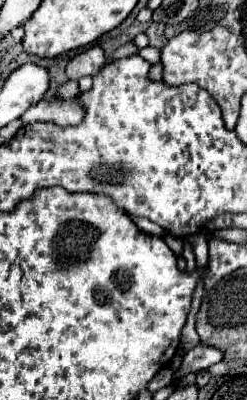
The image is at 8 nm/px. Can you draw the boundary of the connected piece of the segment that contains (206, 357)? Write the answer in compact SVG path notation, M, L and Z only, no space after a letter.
M197 343L191 351L187 351L187 353L185 353L183 363L181 363L181 371L175 375L175 383L177 383L183 375L193 373L193 371L207 369L207 367L211 367L211 365L219 363L221 359L223 359L223 353L221 353L217 347Z

